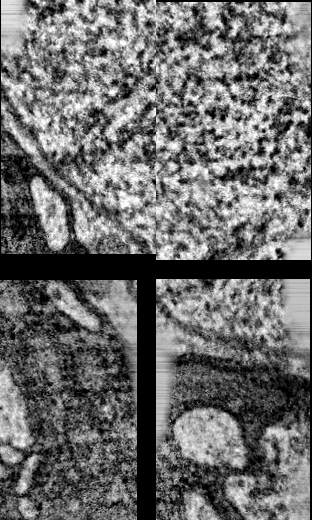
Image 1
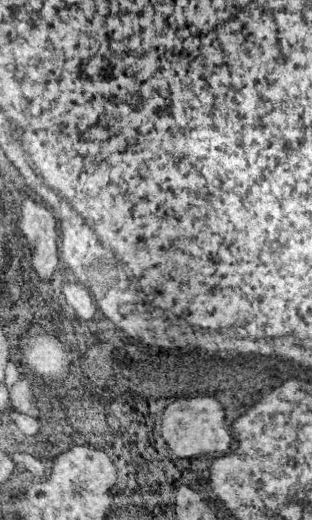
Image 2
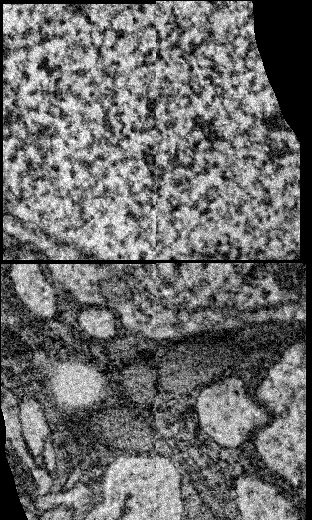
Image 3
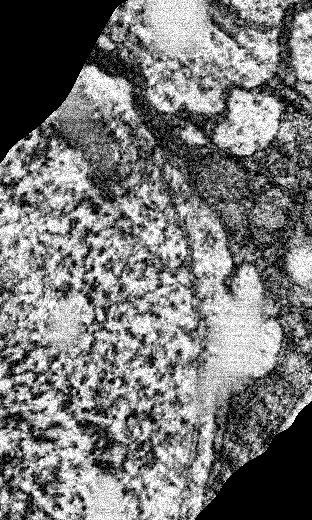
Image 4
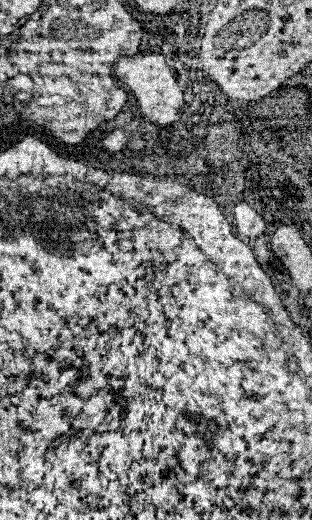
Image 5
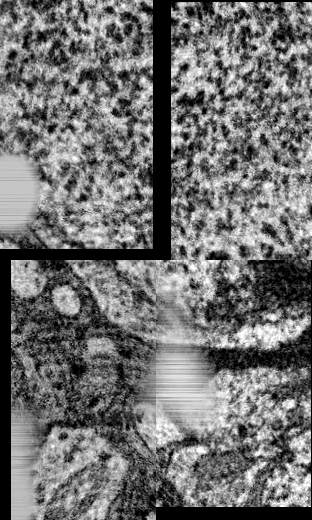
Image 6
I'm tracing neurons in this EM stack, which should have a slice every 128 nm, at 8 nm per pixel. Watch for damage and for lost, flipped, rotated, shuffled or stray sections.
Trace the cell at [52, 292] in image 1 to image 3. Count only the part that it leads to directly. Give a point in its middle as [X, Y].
[96, 321]

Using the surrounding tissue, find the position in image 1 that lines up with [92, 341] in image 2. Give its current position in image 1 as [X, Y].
[87, 353]

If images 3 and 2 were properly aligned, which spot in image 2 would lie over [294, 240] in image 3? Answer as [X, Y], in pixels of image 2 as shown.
[308, 287]

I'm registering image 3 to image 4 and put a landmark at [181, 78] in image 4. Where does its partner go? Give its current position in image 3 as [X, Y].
[291, 380]

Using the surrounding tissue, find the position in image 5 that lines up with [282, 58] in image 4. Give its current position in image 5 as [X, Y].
[122, 13]

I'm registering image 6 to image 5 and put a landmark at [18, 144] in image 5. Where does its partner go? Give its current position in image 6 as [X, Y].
[303, 351]

